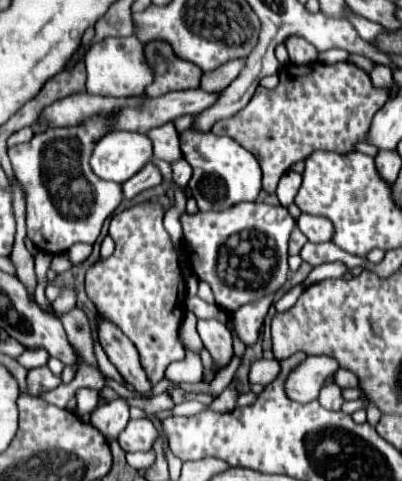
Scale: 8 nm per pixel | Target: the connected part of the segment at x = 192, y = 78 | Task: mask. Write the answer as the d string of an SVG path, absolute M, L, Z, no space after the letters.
M150 42L144 44L144 54L154 68L154 82L146 88L148 96L162 96L172 90L188 90L200 86L202 70L190 62L174 56L168 44Z

